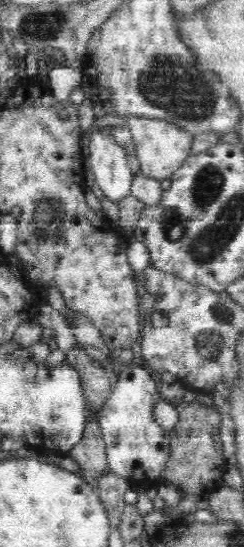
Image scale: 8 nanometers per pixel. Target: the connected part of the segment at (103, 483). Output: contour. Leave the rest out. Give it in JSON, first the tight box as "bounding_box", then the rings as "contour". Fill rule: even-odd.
{"bounding_box":[96,472,130,529],"contour":[[[111,472],[96,481],[98,495],[109,513],[111,529],[118,529],[120,525],[123,508],[126,505],[123,496],[128,488],[130,485],[127,479],[111,474]]]}

